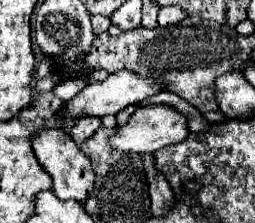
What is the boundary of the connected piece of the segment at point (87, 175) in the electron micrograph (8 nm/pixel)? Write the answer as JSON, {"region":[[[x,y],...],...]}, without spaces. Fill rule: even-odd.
{"region":[[[40,129],[32,139],[32,147],[34,147],[36,159],[50,173],[54,181],[52,191],[56,193],[56,197],[62,201],[74,199],[78,203],[84,203],[84,199],[88,199],[94,187],[94,171],[92,171],[90,159],[80,151],[80,147],[72,141],[72,137],[60,129]]]}

